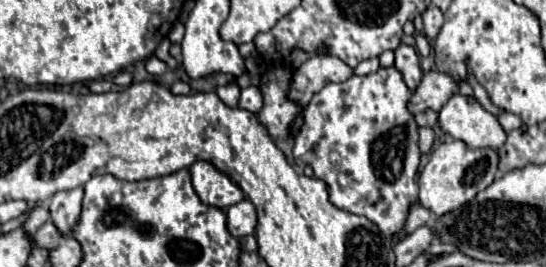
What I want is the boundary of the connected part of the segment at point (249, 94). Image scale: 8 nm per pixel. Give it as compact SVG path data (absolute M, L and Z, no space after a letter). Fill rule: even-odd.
M245 87L245 89L241 89L239 107L247 109L251 113L259 113L263 109L263 95L261 95L259 87Z

